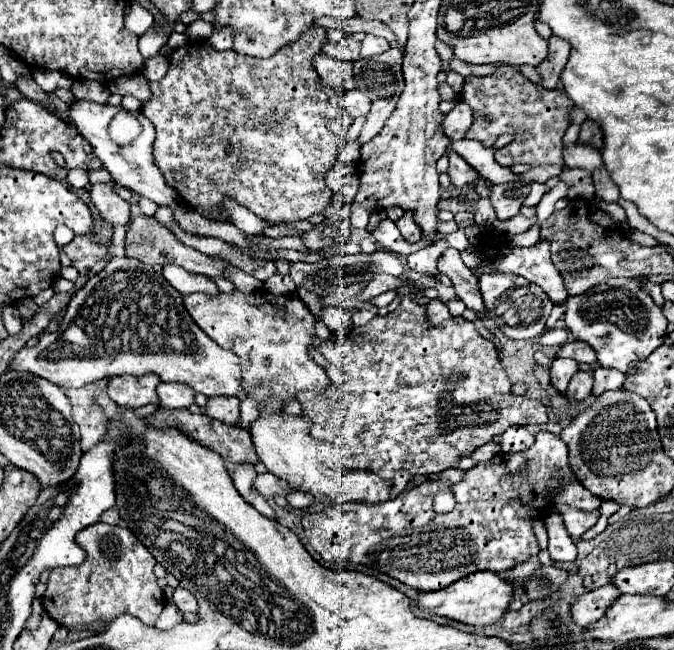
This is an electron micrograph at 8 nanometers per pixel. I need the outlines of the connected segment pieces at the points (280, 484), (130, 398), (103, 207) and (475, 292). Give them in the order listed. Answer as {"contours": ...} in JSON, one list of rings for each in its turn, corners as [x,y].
{"contours":[[[[270,472],[258,474],[254,486],[256,486],[256,490],[258,490],[264,498],[272,498],[272,496],[276,496],[276,494],[286,496],[286,492],[292,490],[292,488],[288,486],[288,482],[284,482],[282,478],[276,478],[276,476],[270,474]]],[[[156,374],[132,378],[132,376],[116,376],[108,380],[108,396],[122,408],[142,408],[146,404],[158,404],[156,386],[160,378]]],[[[94,184],[90,200],[96,206],[100,218],[110,226],[126,226],[130,220],[130,204],[114,194],[114,184]]],[[[448,248],[440,256],[440,260],[438,260],[438,270],[452,280],[456,296],[466,304],[466,308],[472,310],[472,312],[476,312],[478,318],[484,318],[486,316],[486,308],[484,308],[484,300],[482,300],[482,294],[480,294],[478,278],[462,262],[460,252],[454,250],[454,248]]]]}

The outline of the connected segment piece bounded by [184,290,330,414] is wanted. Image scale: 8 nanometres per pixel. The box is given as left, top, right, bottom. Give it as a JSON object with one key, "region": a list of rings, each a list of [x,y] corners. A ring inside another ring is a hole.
{"region":[[[234,290],[230,294],[218,292],[216,296],[188,294],[184,296],[184,306],[218,346],[240,356],[246,396],[250,396],[256,386],[266,386],[270,390],[270,398],[258,404],[262,414],[280,412],[300,390],[326,390],[330,386],[324,368],[308,356],[308,348],[316,336],[316,318],[298,294],[278,296],[266,290],[254,290],[250,294]]]}

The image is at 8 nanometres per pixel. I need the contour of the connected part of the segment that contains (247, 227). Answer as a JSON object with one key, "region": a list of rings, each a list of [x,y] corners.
{"region":[[[228,202],[228,206],[224,210],[228,210],[228,218],[232,220],[232,224],[236,228],[244,230],[246,234],[264,234],[268,228],[276,226],[276,224],[272,224],[268,220],[260,220],[250,210],[244,210],[242,206],[236,206],[236,202]]]}

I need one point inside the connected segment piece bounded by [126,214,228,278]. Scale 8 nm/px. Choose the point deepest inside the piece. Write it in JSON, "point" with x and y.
{"point":[147,240]}

